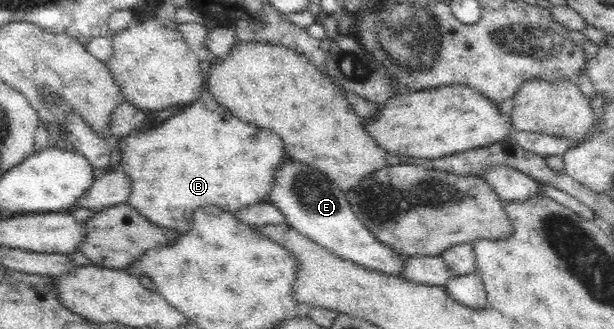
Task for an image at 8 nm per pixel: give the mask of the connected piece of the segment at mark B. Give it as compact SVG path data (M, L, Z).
M209 92L153 130L143 130L143 134L141 130L131 131L117 139L121 151L119 166L131 177L131 196L126 204L151 220L151 223L179 234L191 230L194 212L199 208L213 206L234 213L251 204L266 202L275 183L273 172L289 157L284 142L275 132L241 120L228 108L217 104Z

